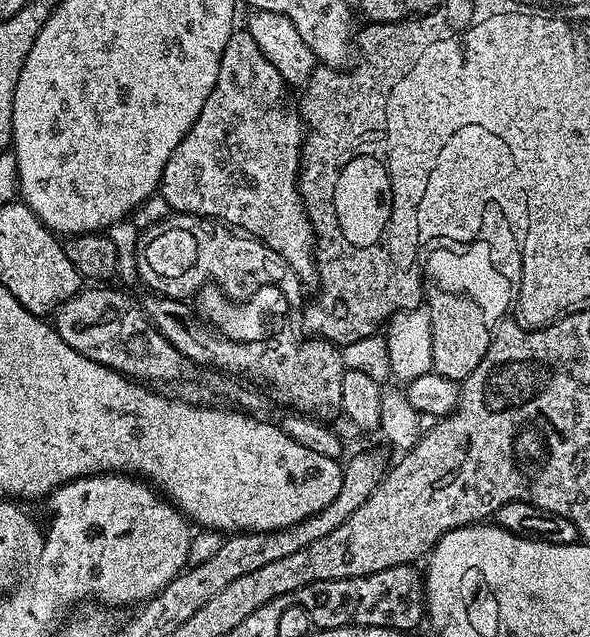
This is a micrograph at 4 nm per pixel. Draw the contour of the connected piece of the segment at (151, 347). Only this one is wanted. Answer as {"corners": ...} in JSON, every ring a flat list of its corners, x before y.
{"corners":[[106,287,88,288,80,290,68,301,64,301,53,314,53,328,58,331,68,346,73,347,86,358,93,359,96,363,110,367,112,370,136,381,165,383,189,380,193,376,192,361,186,359,180,351,171,346,170,341,150,323,138,301,135,302,130,296,114,289,102,289]]}

